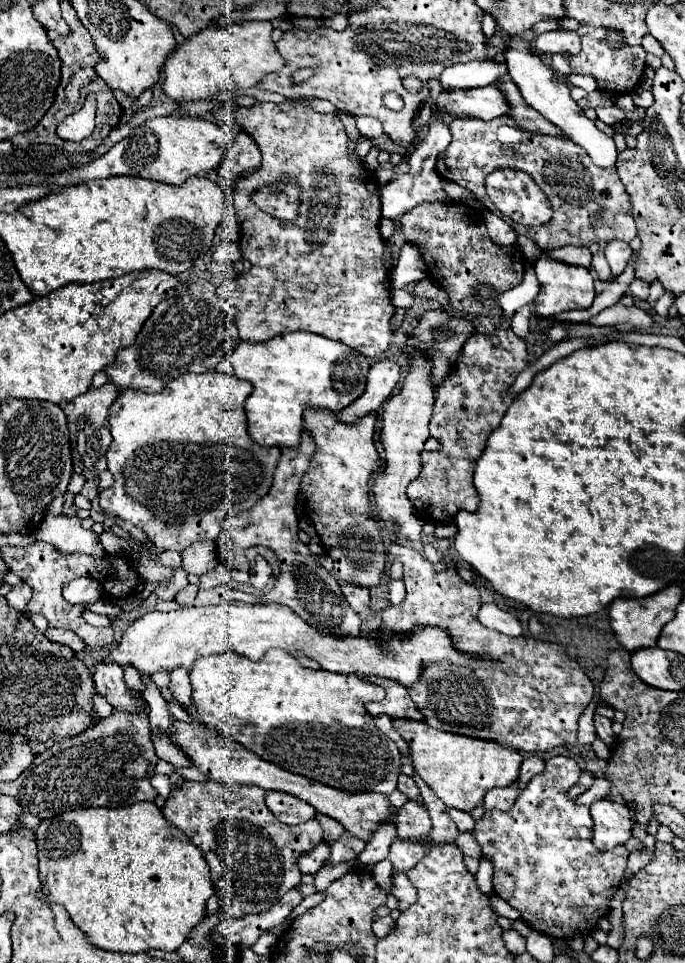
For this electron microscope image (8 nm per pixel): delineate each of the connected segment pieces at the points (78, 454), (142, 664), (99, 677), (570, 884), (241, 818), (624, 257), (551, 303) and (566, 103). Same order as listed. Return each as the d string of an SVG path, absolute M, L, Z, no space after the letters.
M106 383L100 389L88 389L86 393L78 395L64 409L64 413L68 417L74 473L82 475L86 481L96 479L100 475L100 471L106 469L106 451L110 447L110 441L112 441L110 425L108 425L108 409L116 397L118 397L118 389L112 383Z
M240 601L220 603L220 605L204 605L204 607L182 607L176 611L160 613L150 611L134 621L120 645L106 657L106 661L118 665L134 665L140 673L152 675L158 669L190 669L198 657L218 655L226 651L236 651L240 655L258 661L272 647L284 649L290 655L296 651L304 651L314 657L322 669L356 675L360 679L368 679L372 675L396 679L402 685L414 685L420 681L426 661L450 661L456 665L472 665L482 661L476 655L468 655L456 651L452 645L452 637L448 637L446 629L440 627L416 627L408 633L392 633L388 641L382 641L380 633L372 635L356 635L356 637L332 637L330 633L320 633L320 629L302 621L300 615L292 613L286 605L266 603L266 605L250 605Z
M98 661L94 683L96 683L96 693L102 693L112 707L120 711L140 711L140 703L130 695L126 695L128 687L122 677L122 667L106 661Z
M556 755L546 761L546 769L536 775L516 799L510 811L492 809L484 819L476 821L474 837L482 847L482 855L494 861L494 891L522 913L522 919L536 931L552 939L572 939L594 931L596 921L608 913L610 899L616 893L626 861L628 849L618 845L612 851L598 851L592 845L592 819L584 805L566 799L566 791L578 783L582 769L572 757Z
M182 779L180 787L172 787L170 797L164 803L166 819L184 831L190 841L200 847L206 863L212 871L214 887L222 893L222 919L238 919L248 913L262 913L272 907L286 891L300 885L300 869L296 865L298 855L302 851L310 851L322 841L322 829L316 819L304 821L300 825L284 825L280 823L264 805L264 789L256 789L256 785L232 785L226 781L188 781Z
M610 241L610 243L606 245L604 253L606 253L606 259L608 259L608 263L610 263L612 275L620 275L620 273L624 271L624 267L626 267L630 255L632 255L632 249L630 249L630 245L624 243L624 241Z
M548 255L538 257L538 261L534 263L534 269L536 269L538 283L540 283L540 293L534 299L534 309L538 315L552 317L552 315L558 315L562 311L588 309L592 305L592 301L596 297L596 289L594 289L594 279L592 279L590 269L568 265L568 263L556 261Z
M514 39L512 43L508 43L506 65L508 65L508 75L518 85L524 101L530 107L534 107L536 111L540 111L568 139L572 139L576 145L580 145L582 149L586 149L586 153L590 155L590 159L592 159L594 165L598 165L598 167L614 167L616 165L618 149L616 149L612 137L608 137L606 133L598 131L598 127L594 125L594 121L584 115L584 111L578 107L578 103L570 97L568 83L566 81L558 81L558 77L554 75L552 67L548 67L546 63L542 63L540 57L536 53L532 53L530 43L520 41L520 39Z

